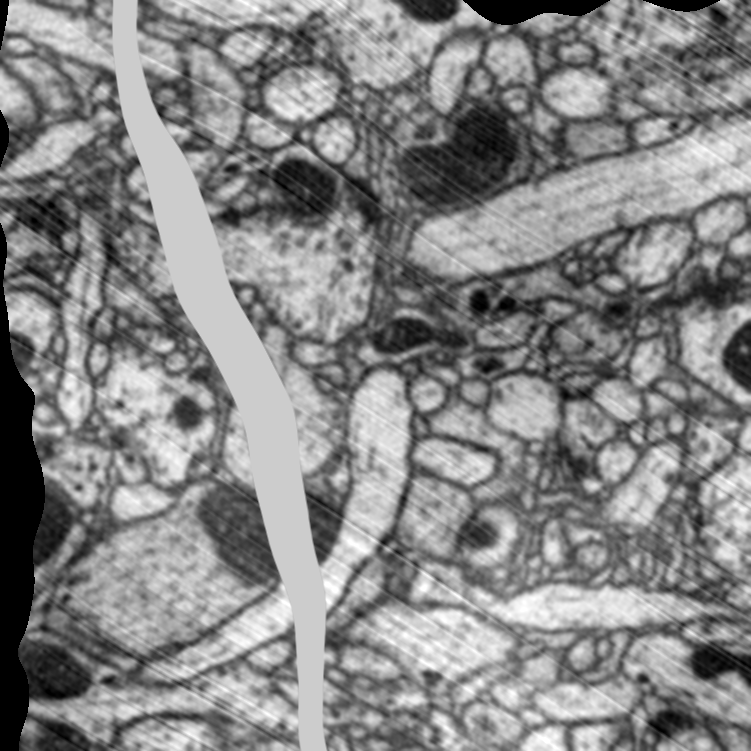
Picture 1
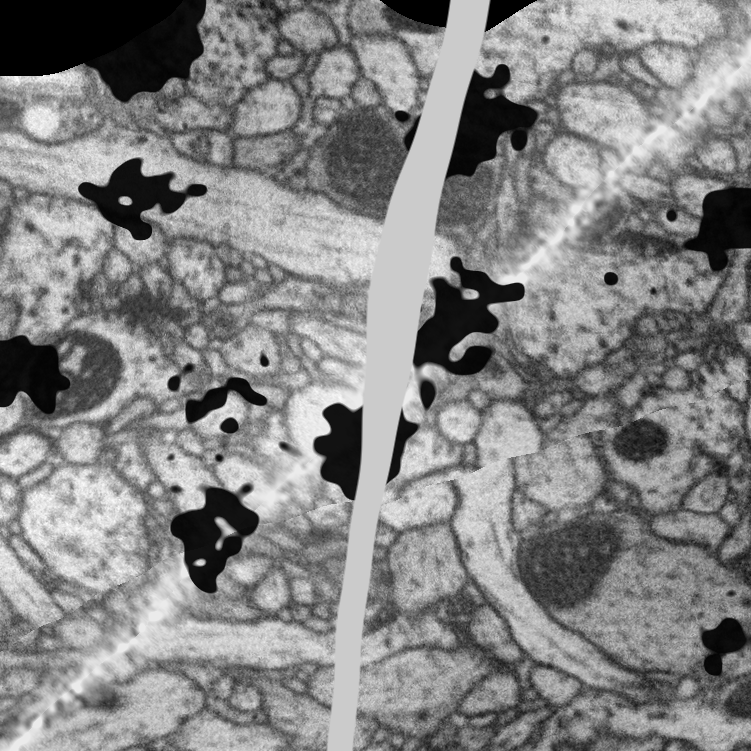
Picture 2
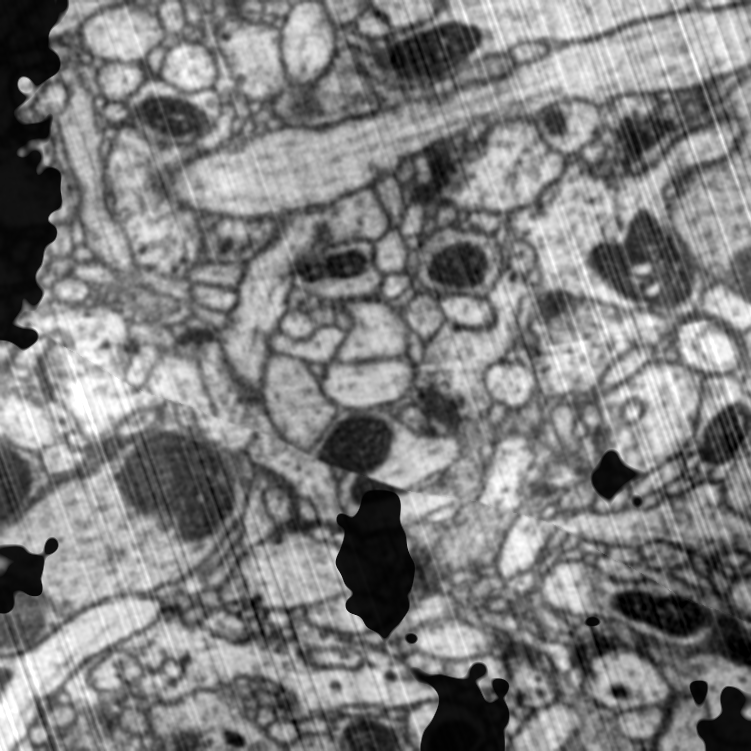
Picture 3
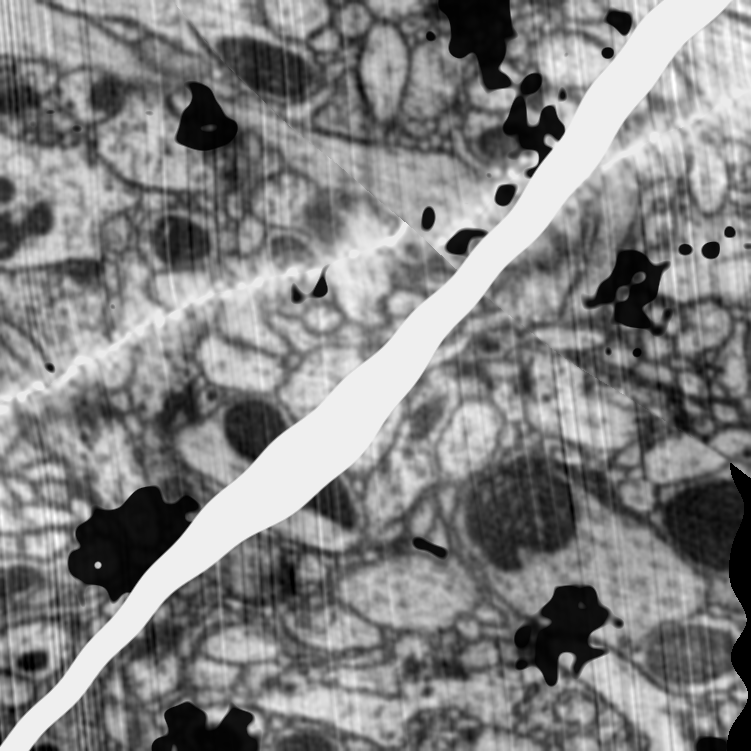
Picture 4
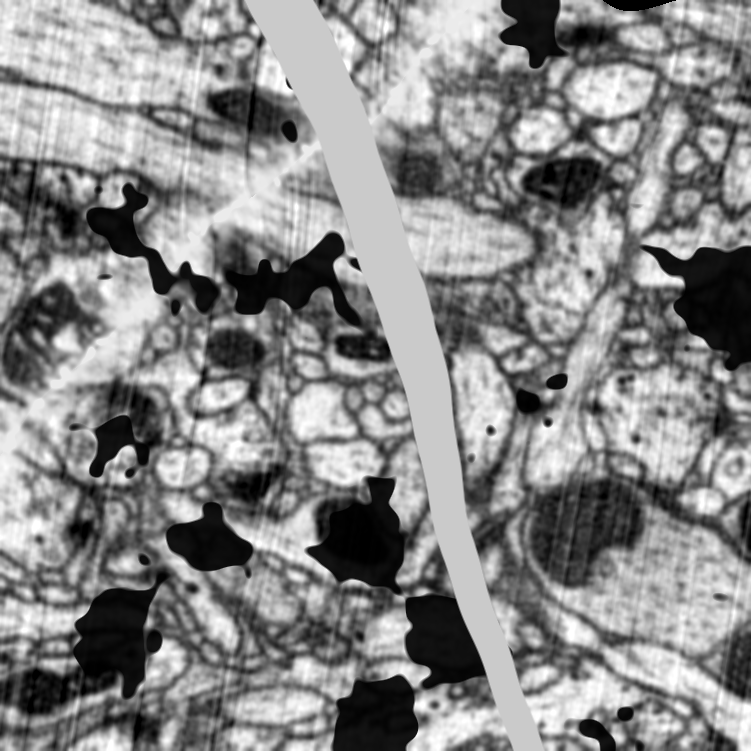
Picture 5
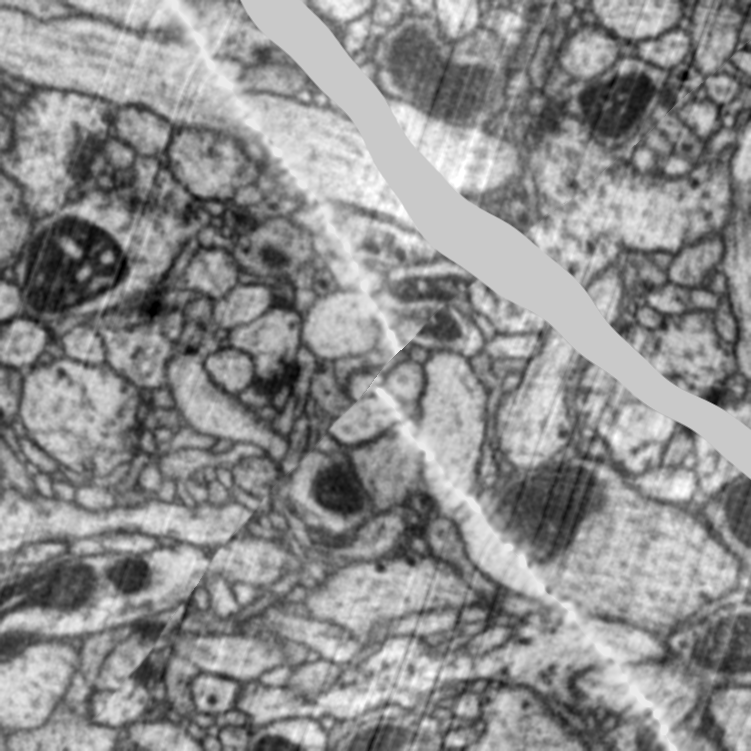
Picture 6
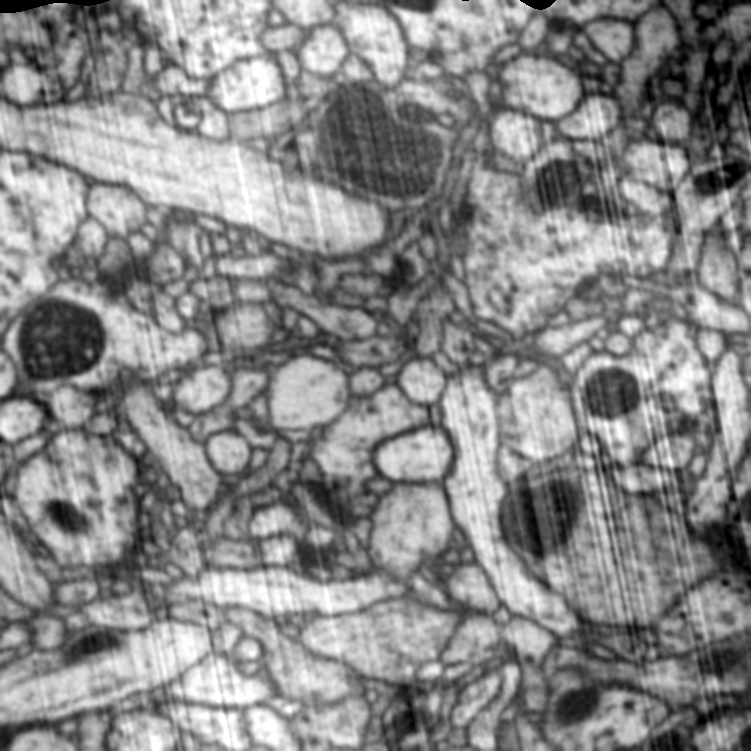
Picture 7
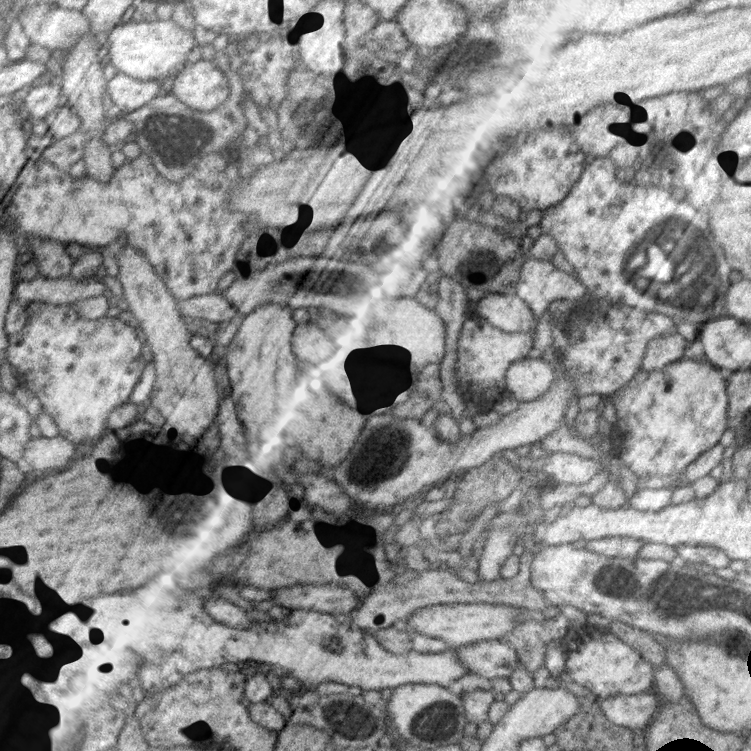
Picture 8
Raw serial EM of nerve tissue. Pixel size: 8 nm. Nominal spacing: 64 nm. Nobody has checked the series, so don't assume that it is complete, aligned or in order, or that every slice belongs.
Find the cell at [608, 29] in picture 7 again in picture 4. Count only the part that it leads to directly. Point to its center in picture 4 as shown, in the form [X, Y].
[579, 8]

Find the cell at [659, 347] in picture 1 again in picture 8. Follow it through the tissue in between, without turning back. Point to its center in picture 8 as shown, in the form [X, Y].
[543, 282]

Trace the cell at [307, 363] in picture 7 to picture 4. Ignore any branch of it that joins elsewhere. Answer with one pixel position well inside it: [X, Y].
[240, 321]

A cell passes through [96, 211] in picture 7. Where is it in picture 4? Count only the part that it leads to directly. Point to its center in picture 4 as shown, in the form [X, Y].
[87, 95]

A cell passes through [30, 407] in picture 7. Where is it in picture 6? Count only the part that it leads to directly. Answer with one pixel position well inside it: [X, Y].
[17, 344]

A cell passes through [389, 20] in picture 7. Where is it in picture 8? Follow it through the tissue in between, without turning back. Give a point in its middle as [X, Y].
[322, 49]

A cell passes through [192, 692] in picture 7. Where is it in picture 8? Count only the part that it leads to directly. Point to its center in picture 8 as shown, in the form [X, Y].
[460, 625]

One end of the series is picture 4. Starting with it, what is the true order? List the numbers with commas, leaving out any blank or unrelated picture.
4, 3, 5, 8, 6, 1, 2, 7

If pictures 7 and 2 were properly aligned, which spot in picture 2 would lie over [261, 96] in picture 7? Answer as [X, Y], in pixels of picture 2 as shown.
[272, 124]

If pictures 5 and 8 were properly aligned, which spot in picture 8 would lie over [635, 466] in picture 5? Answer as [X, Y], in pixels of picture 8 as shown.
[106, 419]

